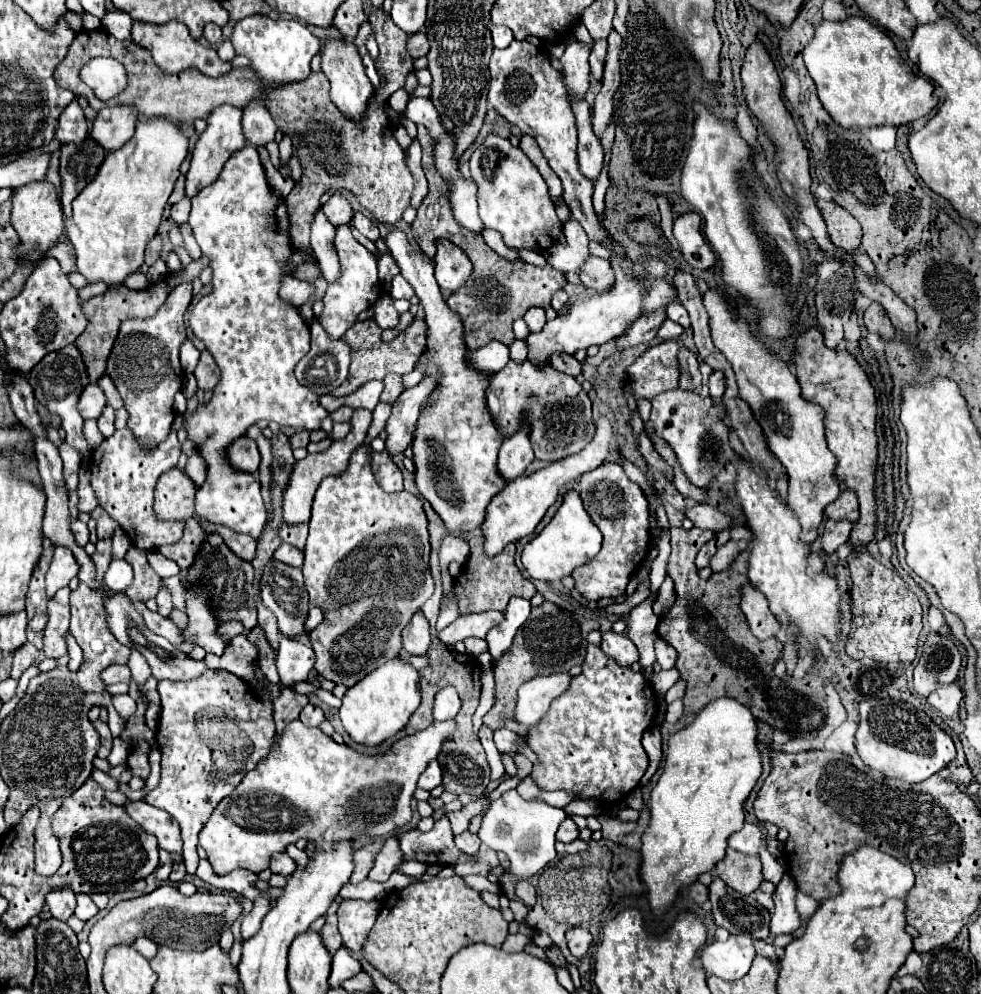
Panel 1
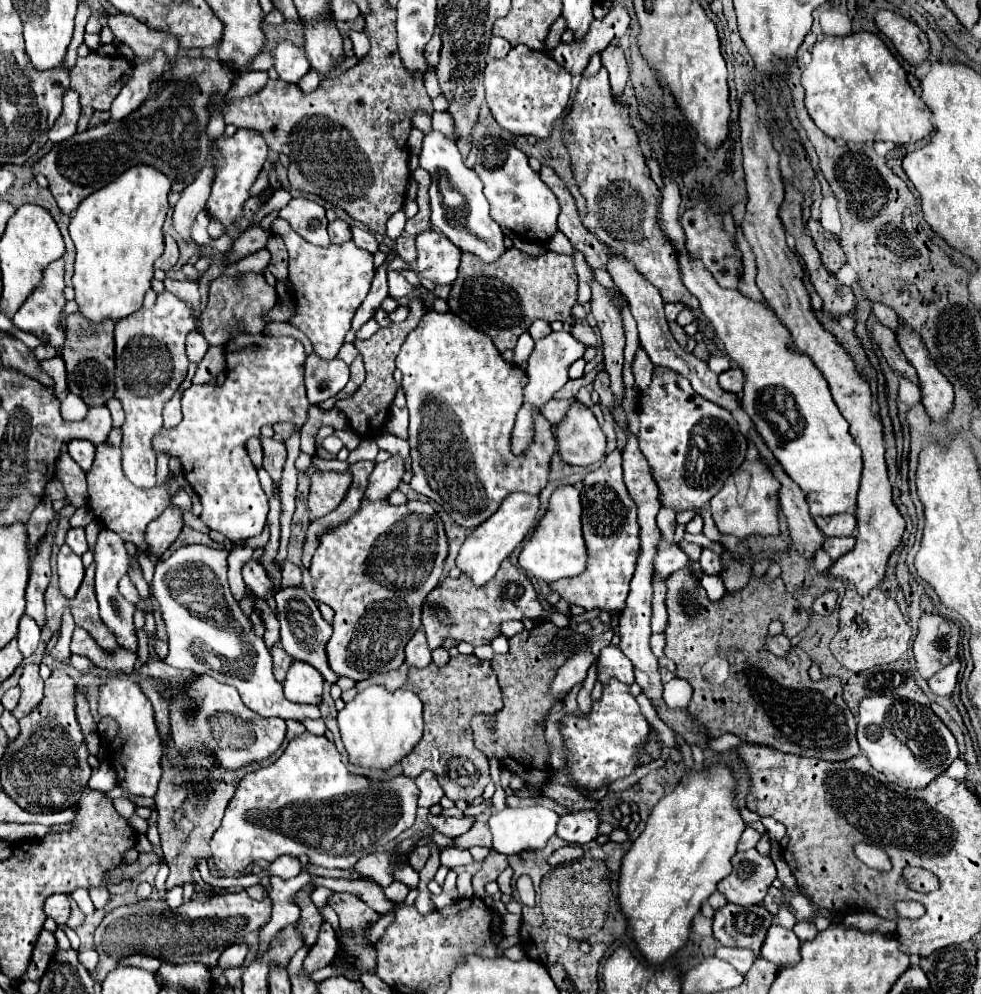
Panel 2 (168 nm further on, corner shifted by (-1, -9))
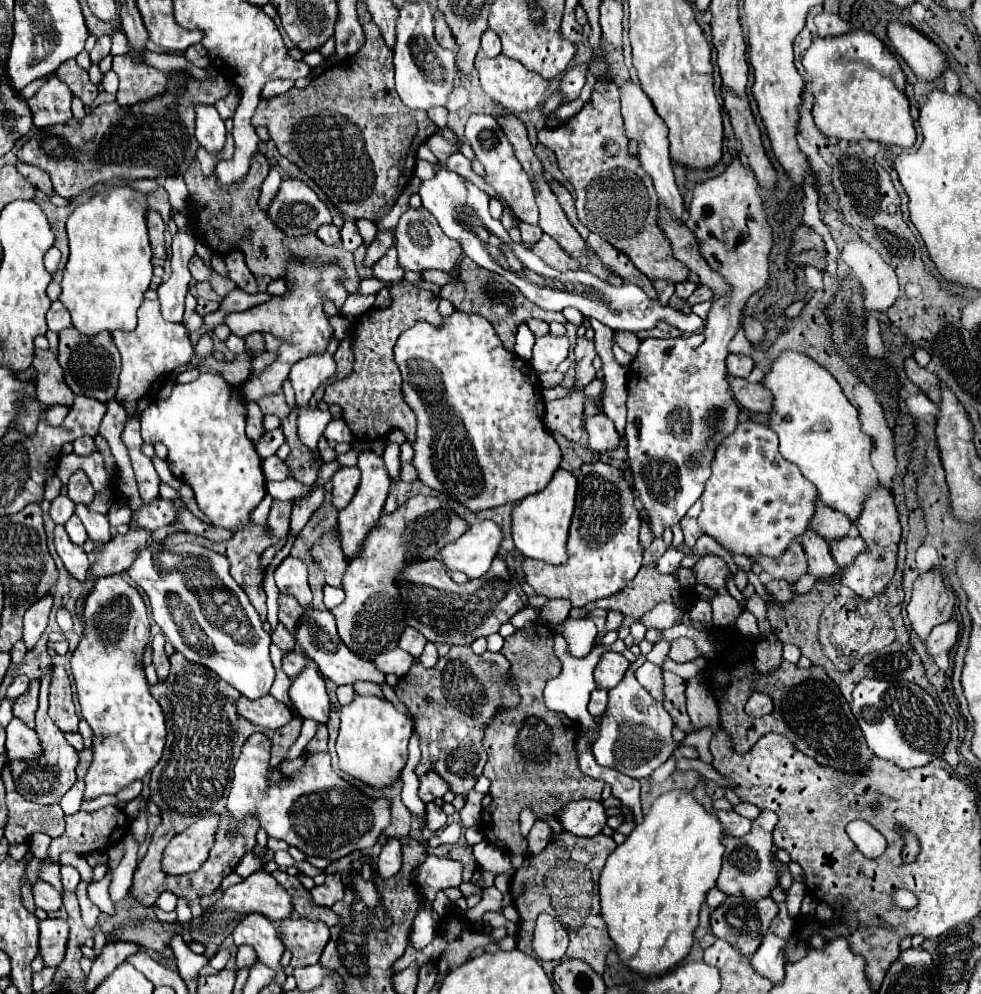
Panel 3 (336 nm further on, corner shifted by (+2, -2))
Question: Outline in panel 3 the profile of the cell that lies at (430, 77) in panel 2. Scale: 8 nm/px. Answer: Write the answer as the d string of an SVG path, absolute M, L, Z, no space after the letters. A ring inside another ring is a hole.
M435 107L427 112L429 118L436 124L438 129L447 126L448 111L442 107Z

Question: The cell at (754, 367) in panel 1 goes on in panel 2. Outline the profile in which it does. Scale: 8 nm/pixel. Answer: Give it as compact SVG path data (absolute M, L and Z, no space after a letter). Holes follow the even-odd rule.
M661 177L661 179L663 179L663 187L659 189L659 195L661 195L661 201L659 201L661 229L671 239L671 243L675 245L679 273L681 273L681 279L683 279L685 287L699 299L701 311L711 321L723 351L745 371L743 409L749 413L757 433L763 437L763 441L771 449L773 457L777 457L777 461L785 469L785 473L805 491L807 503L809 503L809 509L811 509L813 517L843 513L843 511L847 511L845 507L851 507L851 511L855 511L857 491L859 491L859 483L861 483L863 455L861 455L861 449L857 447L855 439L849 433L847 419L841 415L839 407L835 405L835 401L831 397L831 391L829 391L829 385L827 385L825 377L819 373L819 369L815 369L815 365L809 361L807 355L791 351L787 347L787 345L791 345L791 335L779 323L779 319L773 315L771 309L767 309L761 303L751 301L749 297L741 295L735 289L721 287L713 279L713 275L703 267L703 263L699 259L691 257L691 253L687 251L687 245L685 245L683 227L681 227L681 221L679 221L679 205L681 205L679 187L675 185L675 181L667 181L667 177Z

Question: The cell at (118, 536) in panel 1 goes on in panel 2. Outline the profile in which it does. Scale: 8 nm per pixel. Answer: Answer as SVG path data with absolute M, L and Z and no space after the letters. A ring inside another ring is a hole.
M101 527L97 541L95 541L93 555L95 555L95 593L97 593L97 601L99 601L99 609L101 609L101 619L117 635L119 643L127 651L137 651L137 637L135 637L135 627L133 627L135 607L131 603L127 603L117 591L117 583L127 573L127 565L129 565L129 555L125 551L123 539L119 539L115 533L111 533L111 529Z

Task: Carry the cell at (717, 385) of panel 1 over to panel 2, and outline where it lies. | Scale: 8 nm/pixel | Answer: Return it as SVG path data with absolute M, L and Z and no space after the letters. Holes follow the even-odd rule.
M731 367L727 371L723 371L719 375L719 383L725 391L731 391L731 393L741 393L743 391L743 383L745 383L745 377L743 377L743 369L739 367Z

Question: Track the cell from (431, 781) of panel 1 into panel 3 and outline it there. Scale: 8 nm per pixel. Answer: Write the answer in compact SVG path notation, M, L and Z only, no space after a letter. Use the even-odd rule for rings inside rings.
M426 772L424 776L420 776L420 790L418 790L418 796L424 804L428 802L434 802L436 798L442 798L444 794L448 792L448 784L434 772Z

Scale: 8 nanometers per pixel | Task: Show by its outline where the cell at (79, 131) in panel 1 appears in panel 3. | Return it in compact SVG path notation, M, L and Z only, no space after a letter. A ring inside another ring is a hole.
M50 76L50 80L30 98L28 104L32 104L34 114L34 126L46 128L54 124L66 124L72 120L72 92L64 82L60 82L56 76Z

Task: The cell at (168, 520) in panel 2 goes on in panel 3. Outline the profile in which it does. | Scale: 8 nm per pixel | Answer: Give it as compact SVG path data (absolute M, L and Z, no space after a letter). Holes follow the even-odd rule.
M146 528L130 530L124 536L116 534L112 538L112 546L108 546L108 550L104 550L104 554L100 554L100 562L94 562L94 566L92 566L94 576L116 574L116 572L128 570L138 554L138 550L148 548L152 544L156 544L156 542L152 538L152 532Z

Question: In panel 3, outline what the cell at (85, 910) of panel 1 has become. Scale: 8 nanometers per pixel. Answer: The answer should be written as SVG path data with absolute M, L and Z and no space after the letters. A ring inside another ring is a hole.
M62 866L62 884L64 884L64 890L68 892L76 892L78 884L80 884L80 874L76 868L72 866Z

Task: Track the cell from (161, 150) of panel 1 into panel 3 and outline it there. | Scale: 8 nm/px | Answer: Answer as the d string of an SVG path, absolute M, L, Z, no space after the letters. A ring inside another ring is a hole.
M104 184L88 202L74 208L66 220L68 240L70 240L70 258L64 268L62 294L60 302L68 308L72 324L84 334L98 334L100 330L134 330L136 328L136 310L144 300L144 292L152 280L152 250L148 240L148 200L146 194L134 190L132 186L112 186Z

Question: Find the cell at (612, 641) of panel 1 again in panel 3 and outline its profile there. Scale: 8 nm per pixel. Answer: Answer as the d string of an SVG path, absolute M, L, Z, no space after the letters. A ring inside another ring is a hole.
M606 650L600 656L600 662L594 670L594 678L596 678L596 688L604 688L604 690L612 690L614 686L618 686L628 670L630 662L612 650Z

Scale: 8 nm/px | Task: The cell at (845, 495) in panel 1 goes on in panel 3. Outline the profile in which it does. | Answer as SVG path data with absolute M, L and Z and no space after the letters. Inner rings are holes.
M818 504L816 506L816 512L810 520L810 528L816 530L816 534L820 534L822 538L826 540L836 540L836 538L842 538L848 534L852 526L852 520L824 504Z

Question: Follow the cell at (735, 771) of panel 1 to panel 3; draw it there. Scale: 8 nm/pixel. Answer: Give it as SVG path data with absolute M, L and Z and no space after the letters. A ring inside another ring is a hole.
M670 790L654 800L626 842L608 856L600 876L600 906L626 966L650 976L686 958L700 906L720 872L726 836L716 812L708 812L690 790Z

